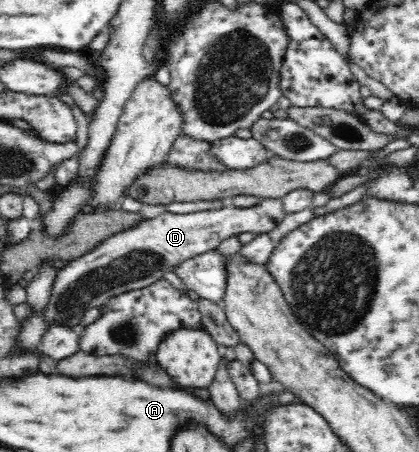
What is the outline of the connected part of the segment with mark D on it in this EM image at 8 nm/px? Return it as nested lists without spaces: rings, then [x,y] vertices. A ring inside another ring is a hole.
[[[266,198],[250,208],[236,208],[226,205],[218,210],[204,210],[188,214],[173,214],[164,211],[154,219],[147,219],[130,227],[118,234],[112,235],[104,242],[101,242],[94,250],[80,258],[71,260],[60,269],[52,280],[50,296],[46,302],[46,308],[42,310],[42,319],[47,328],[50,326],[66,326],[71,330],[80,330],[84,312],[94,308],[103,307],[109,298],[118,296],[129,290],[138,290],[145,286],[154,284],[162,279],[166,272],[175,272],[175,268],[185,260],[195,256],[213,251],[220,246],[220,243],[231,236],[242,234],[242,232],[253,232],[258,234],[268,233],[284,220],[287,212],[284,210],[282,199]]]

